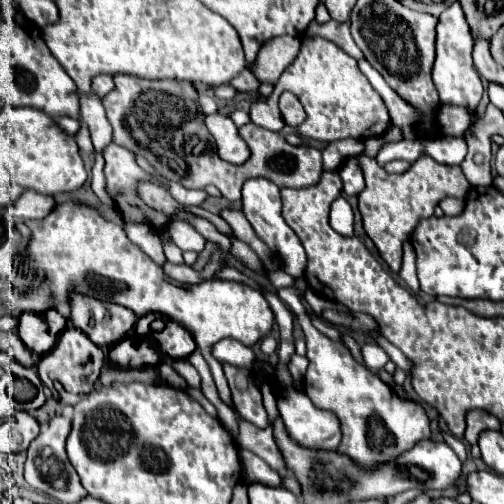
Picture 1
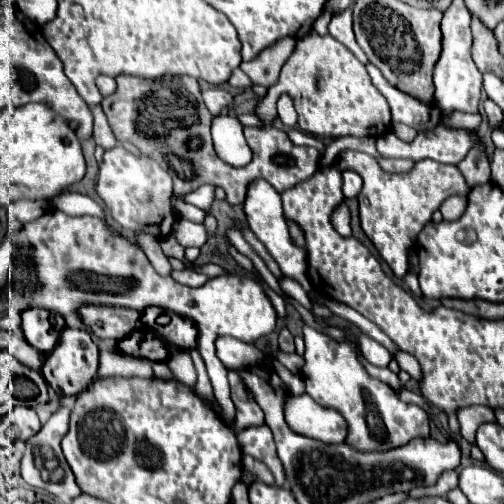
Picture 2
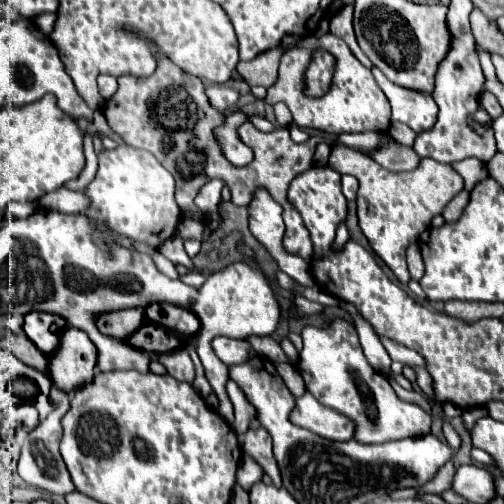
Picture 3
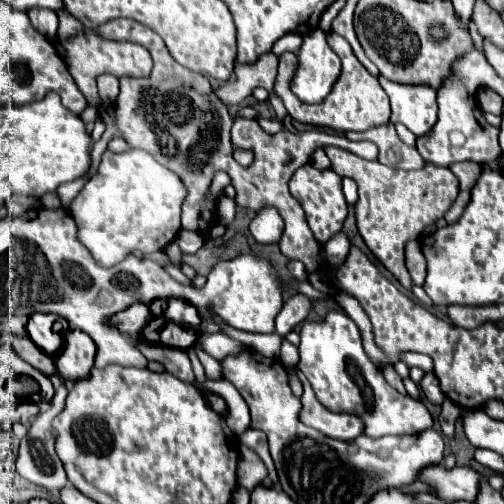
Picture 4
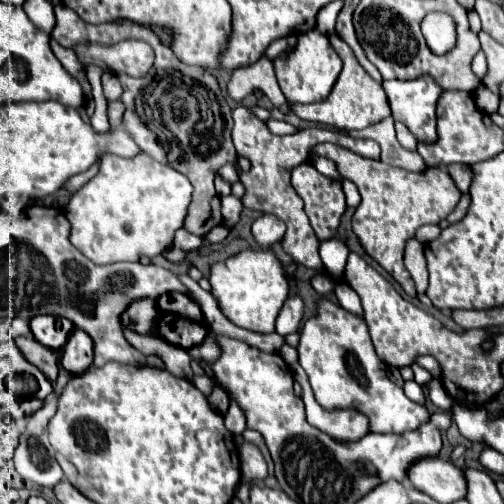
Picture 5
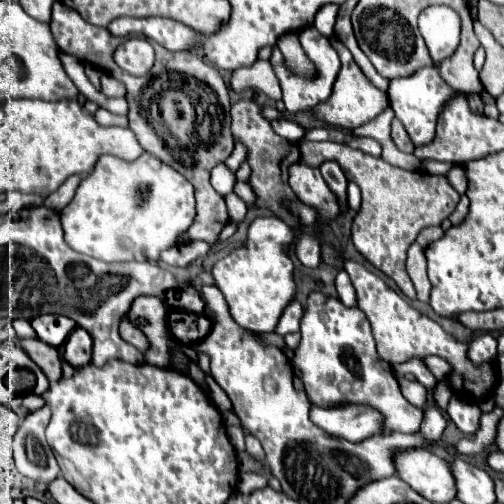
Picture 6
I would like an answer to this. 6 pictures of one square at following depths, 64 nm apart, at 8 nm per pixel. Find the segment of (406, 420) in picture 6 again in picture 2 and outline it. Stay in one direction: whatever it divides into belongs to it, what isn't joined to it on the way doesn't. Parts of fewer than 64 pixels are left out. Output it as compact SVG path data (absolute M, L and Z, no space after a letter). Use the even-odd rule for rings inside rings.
M304 326L304 368L302 378L306 382L306 394L320 406L334 408L348 422L346 444L358 452L392 450L408 444L418 437L430 436L430 418L420 406L406 404L398 394L384 382L368 376L356 358L354 344L340 344L324 332Z

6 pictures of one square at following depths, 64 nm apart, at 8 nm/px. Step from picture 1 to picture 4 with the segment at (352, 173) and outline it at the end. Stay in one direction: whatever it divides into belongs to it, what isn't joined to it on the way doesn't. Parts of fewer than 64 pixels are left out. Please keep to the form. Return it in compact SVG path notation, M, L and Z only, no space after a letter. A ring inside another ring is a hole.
M344 178L344 180L342 180L342 188L344 188L346 202L348 202L348 204L356 204L356 200L358 200L358 194L356 194L356 184L354 184L354 180L350 180L350 178Z

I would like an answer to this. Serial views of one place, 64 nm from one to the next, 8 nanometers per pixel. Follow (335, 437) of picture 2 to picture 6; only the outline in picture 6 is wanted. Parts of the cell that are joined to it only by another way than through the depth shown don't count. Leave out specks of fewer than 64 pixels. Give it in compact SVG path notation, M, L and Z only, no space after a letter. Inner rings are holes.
M312 402L310 420L328 434L350 442L360 442L376 432L384 432L380 428L380 416L368 406L338 406L326 410Z

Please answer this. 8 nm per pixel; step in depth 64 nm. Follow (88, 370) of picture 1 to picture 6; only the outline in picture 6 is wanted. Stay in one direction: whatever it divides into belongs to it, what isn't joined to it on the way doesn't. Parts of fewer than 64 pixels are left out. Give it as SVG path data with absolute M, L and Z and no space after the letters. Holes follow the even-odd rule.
M74 328L64 342L64 360L72 368L82 368L92 360L92 338L84 328Z

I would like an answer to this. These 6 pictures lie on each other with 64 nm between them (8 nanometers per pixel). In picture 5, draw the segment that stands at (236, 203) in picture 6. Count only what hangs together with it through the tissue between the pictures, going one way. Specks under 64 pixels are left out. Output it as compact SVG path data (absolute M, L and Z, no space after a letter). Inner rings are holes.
M236 196L222 198L222 218L224 218L222 224L226 228L232 228L238 222L238 218L240 218L240 210L242 210L240 198L236 198Z

